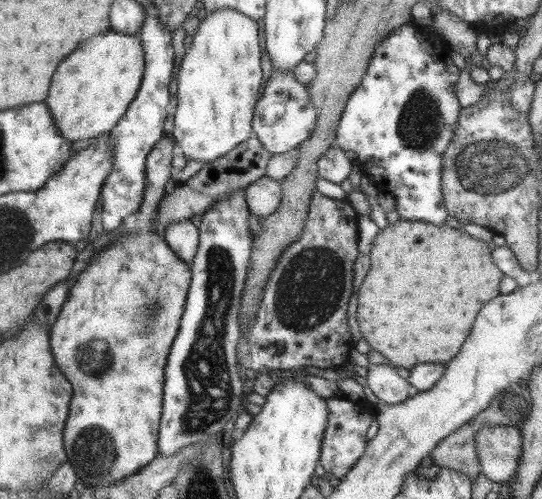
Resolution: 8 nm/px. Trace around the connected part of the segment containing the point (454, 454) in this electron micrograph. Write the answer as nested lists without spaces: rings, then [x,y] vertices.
[[[495,395],[481,413],[475,414],[465,425],[449,433],[431,449],[429,455],[435,466],[458,471],[470,481],[477,479],[480,466],[474,436],[485,425],[495,426],[497,424],[497,400],[499,397]]]

